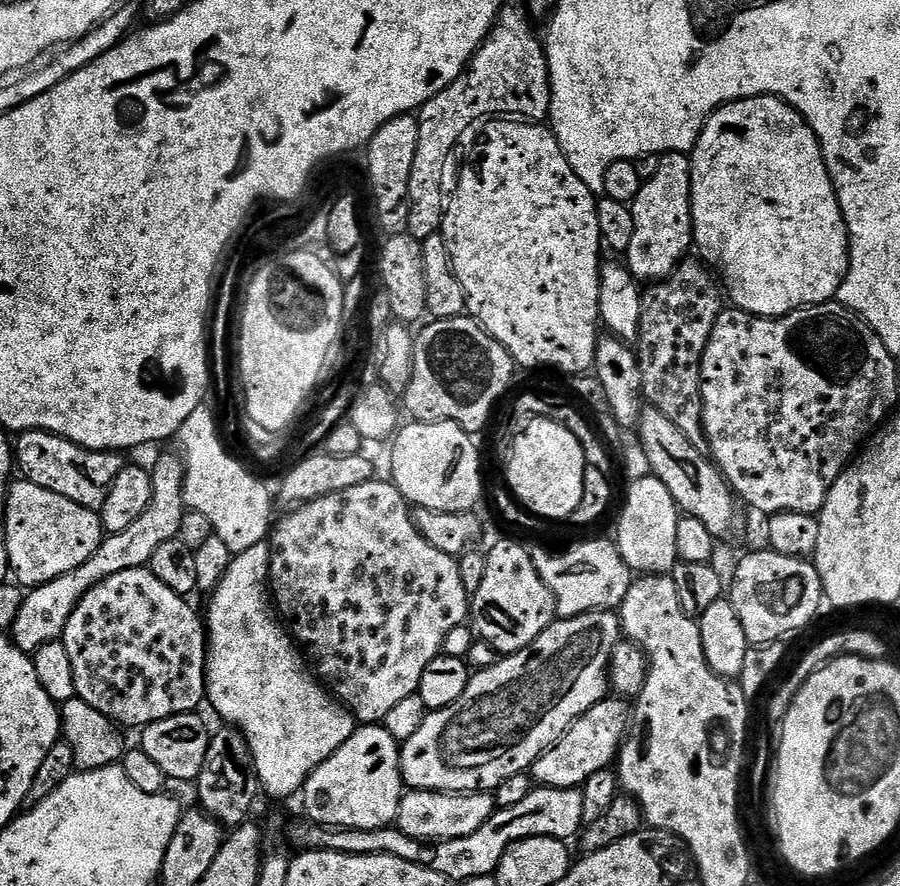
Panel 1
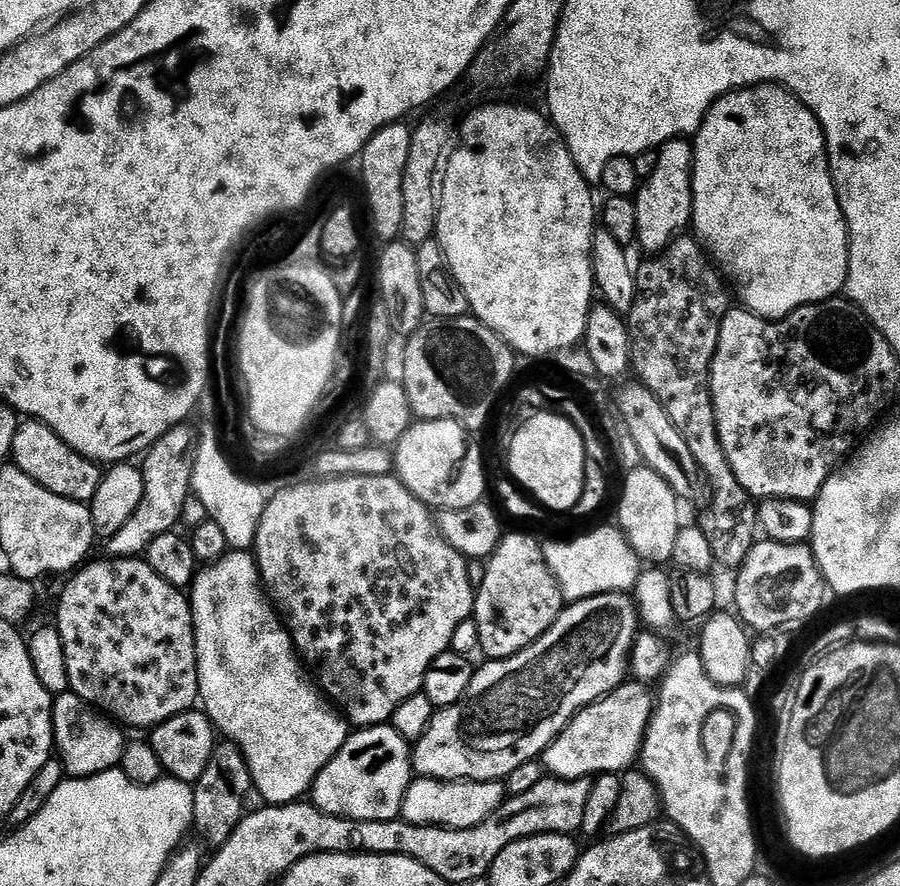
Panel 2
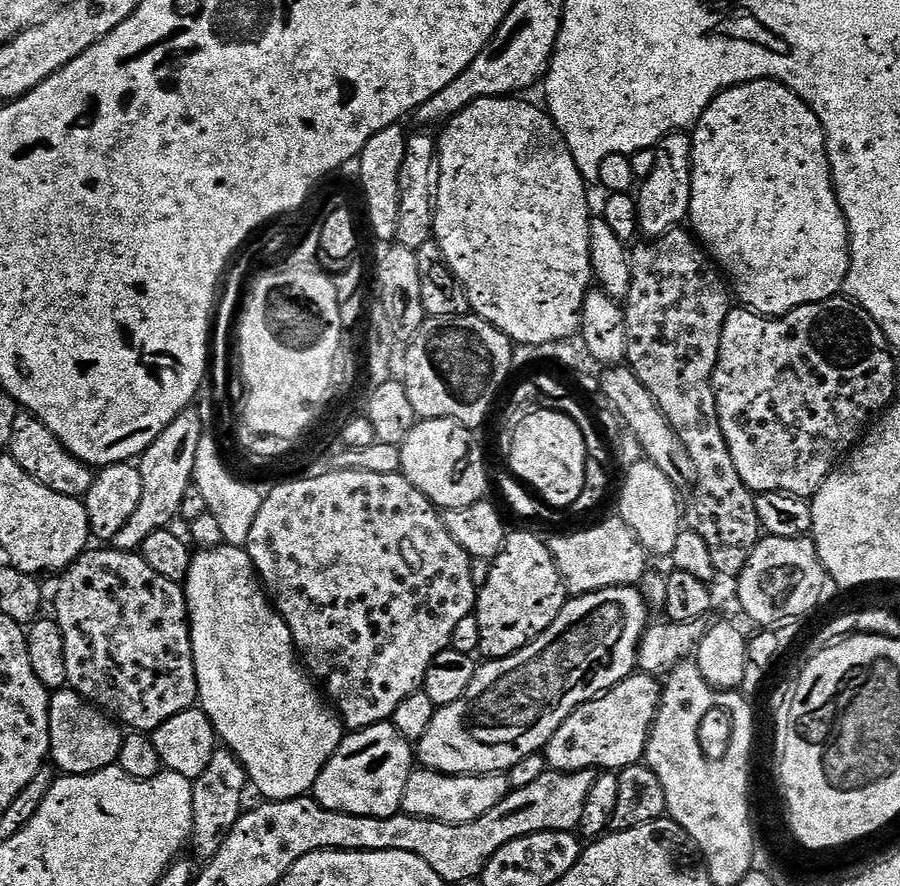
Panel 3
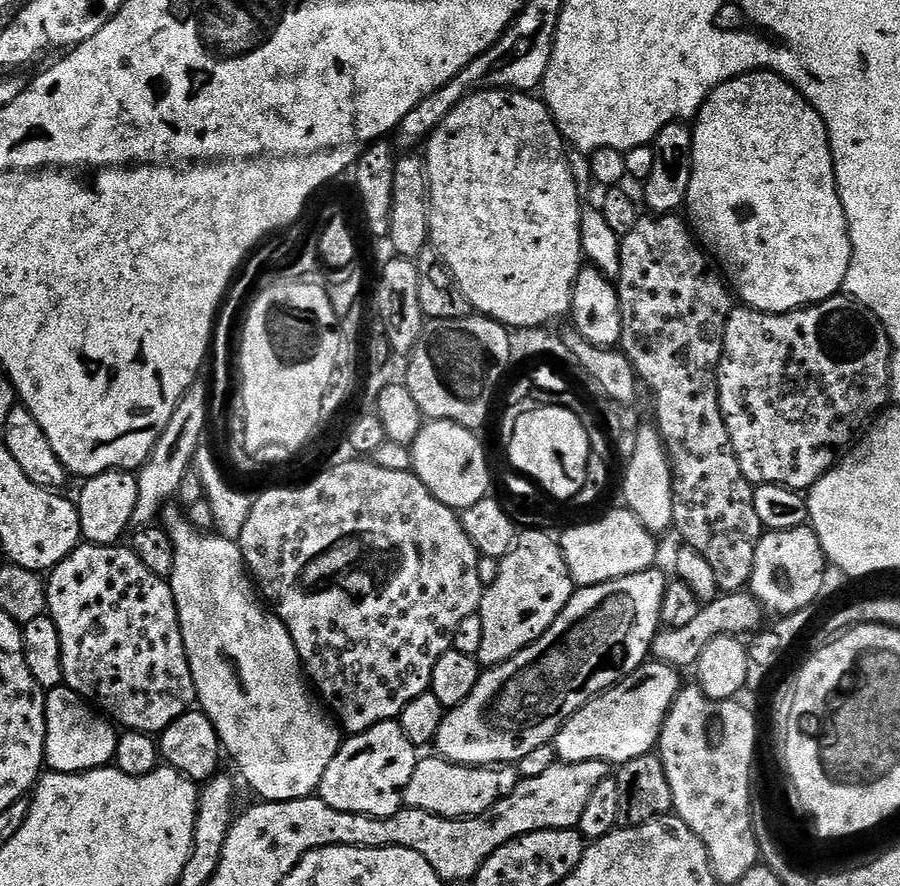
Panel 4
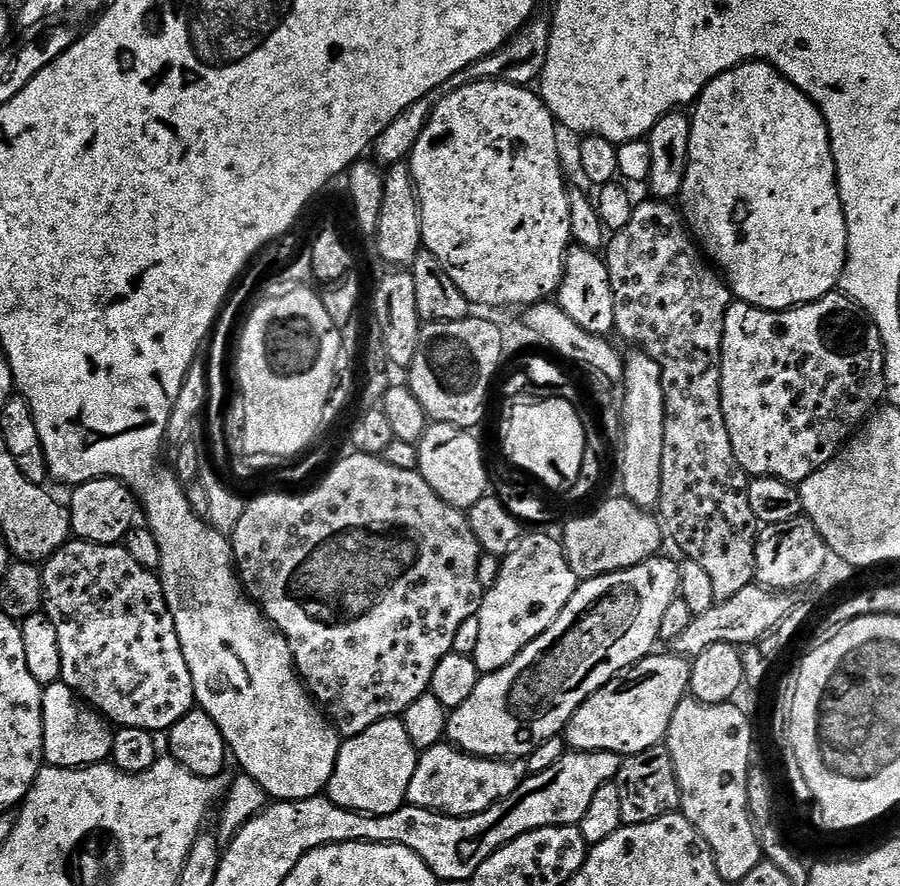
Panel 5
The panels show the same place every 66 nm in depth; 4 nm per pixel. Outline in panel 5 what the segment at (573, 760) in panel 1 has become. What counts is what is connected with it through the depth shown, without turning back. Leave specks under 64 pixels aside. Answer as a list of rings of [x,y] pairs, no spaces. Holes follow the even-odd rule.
[[[656,655],[645,656],[633,668],[615,676],[609,684],[602,686],[594,695],[586,698],[586,702],[582,702],[582,706],[570,718],[567,728],[562,733],[569,749],[577,752],[613,752],[614,755],[625,758],[659,745],[667,737],[670,718],[674,718],[674,710],[678,710],[678,706],[690,692],[690,664],[680,655]]]

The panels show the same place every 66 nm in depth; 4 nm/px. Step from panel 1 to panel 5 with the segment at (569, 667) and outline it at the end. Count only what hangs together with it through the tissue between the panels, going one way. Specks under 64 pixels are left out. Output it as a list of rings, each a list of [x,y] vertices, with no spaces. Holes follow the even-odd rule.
[[[664,554],[652,556],[650,559],[641,562],[638,566],[630,566],[626,570],[618,570],[617,572],[608,572],[604,576],[594,577],[593,580],[577,583],[574,598],[570,598],[570,602],[566,602],[562,614],[558,614],[558,618],[554,618],[552,625],[541,636],[534,638],[534,642],[530,642],[530,646],[526,646],[522,650],[522,654],[518,654],[518,658],[514,658],[514,662],[502,666],[502,670],[498,670],[497,672],[483,673],[478,686],[474,686],[474,694],[470,694],[470,698],[466,698],[466,702],[462,702],[462,706],[451,709],[448,717],[447,739],[455,747],[459,748],[460,751],[468,752],[472,756],[483,756],[485,758],[529,757],[536,748],[542,746],[548,739],[554,739],[563,733],[570,722],[570,718],[582,706],[582,702],[586,702],[586,698],[590,698],[599,688],[609,684],[621,672],[627,672],[628,669],[633,668],[635,664],[643,660],[645,656],[655,649],[652,647],[658,644],[660,640],[662,617],[666,614],[666,609],[669,608],[670,602],[677,599],[679,590],[680,564],[677,561],[667,560]]]

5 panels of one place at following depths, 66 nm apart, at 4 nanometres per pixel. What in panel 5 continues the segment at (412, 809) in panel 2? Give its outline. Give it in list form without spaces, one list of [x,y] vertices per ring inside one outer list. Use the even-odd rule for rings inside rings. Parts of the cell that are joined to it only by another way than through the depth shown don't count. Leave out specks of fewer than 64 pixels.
[[[441,742],[419,753],[414,778],[410,778],[407,803],[413,808],[429,808],[431,812],[443,812],[445,816],[473,816],[514,794],[514,790],[525,776],[526,768],[523,763],[513,762],[508,758],[472,756],[451,743]]]

